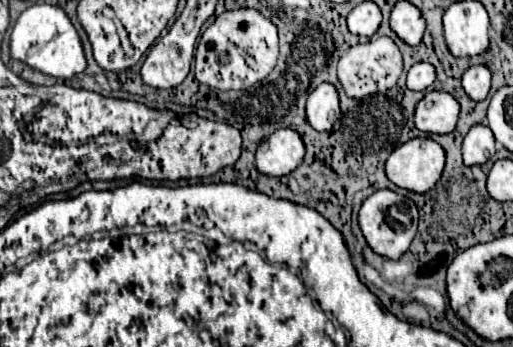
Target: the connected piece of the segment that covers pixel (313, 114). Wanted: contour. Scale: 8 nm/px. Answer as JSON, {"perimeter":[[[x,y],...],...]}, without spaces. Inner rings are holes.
{"perimeter":[[[331,82],[319,84],[307,98],[307,120],[309,124],[323,132],[331,130],[331,126],[339,118],[339,92]]]}

